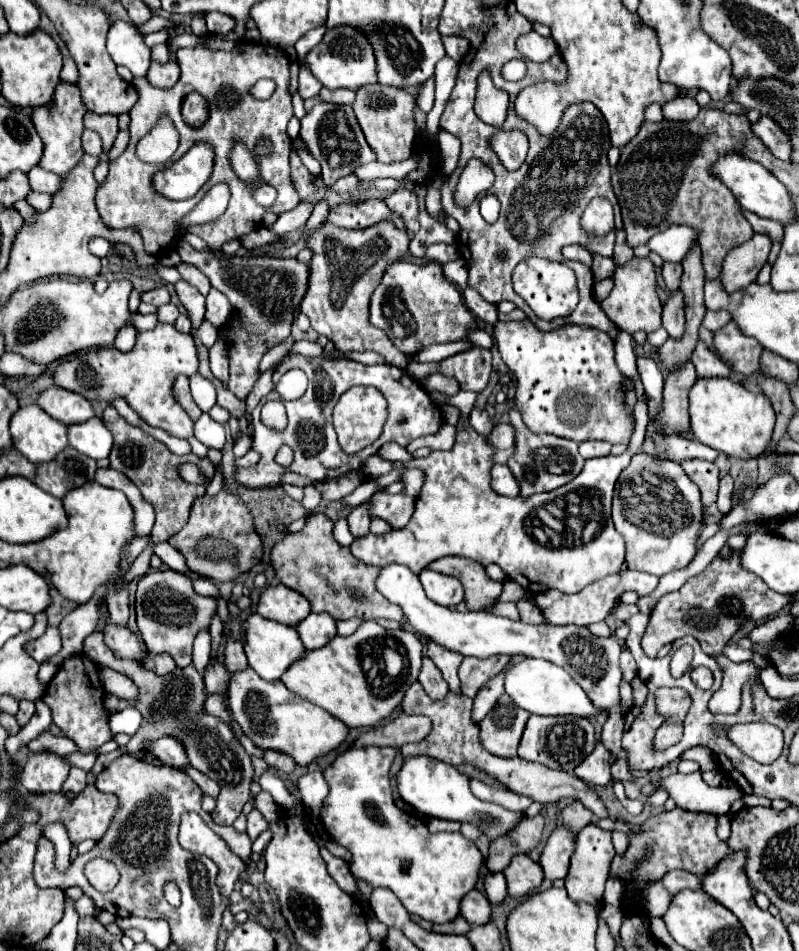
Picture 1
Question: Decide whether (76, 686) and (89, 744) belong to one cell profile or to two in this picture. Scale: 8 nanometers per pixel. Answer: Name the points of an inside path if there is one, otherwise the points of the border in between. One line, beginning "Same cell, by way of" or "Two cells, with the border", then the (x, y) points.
Same cell, by way of (92, 741)

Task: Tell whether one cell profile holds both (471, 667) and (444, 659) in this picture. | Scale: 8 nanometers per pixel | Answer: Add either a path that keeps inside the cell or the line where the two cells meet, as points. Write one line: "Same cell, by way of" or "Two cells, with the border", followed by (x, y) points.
Two cells, with the border (461, 695), (461, 682), (458, 676), (458, 672), (463, 657)

